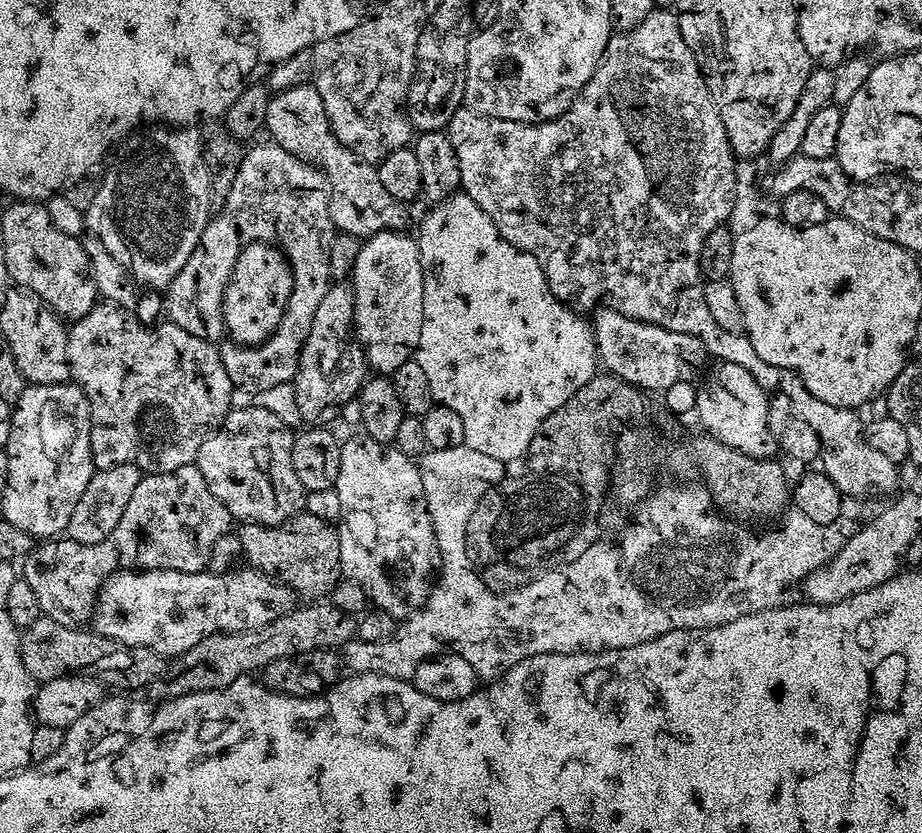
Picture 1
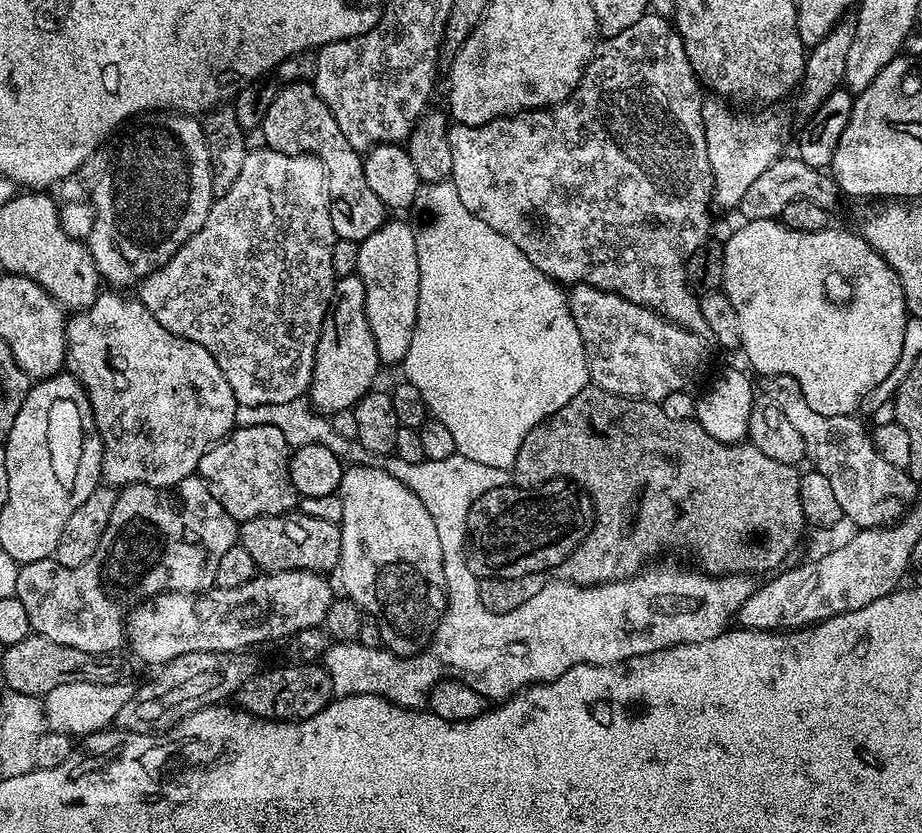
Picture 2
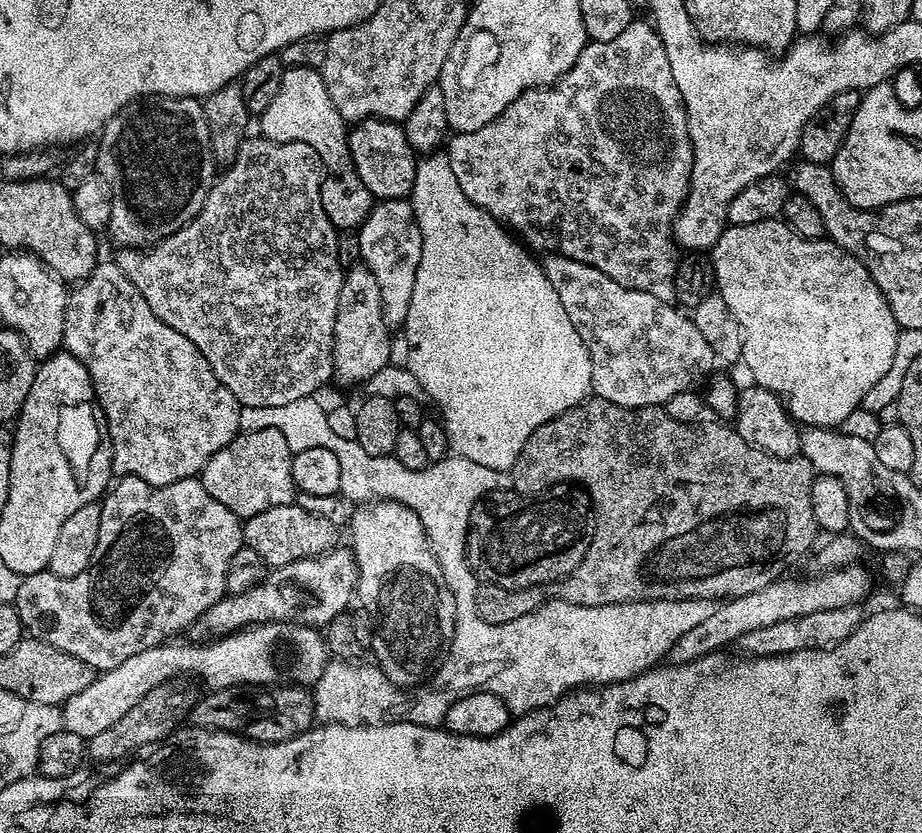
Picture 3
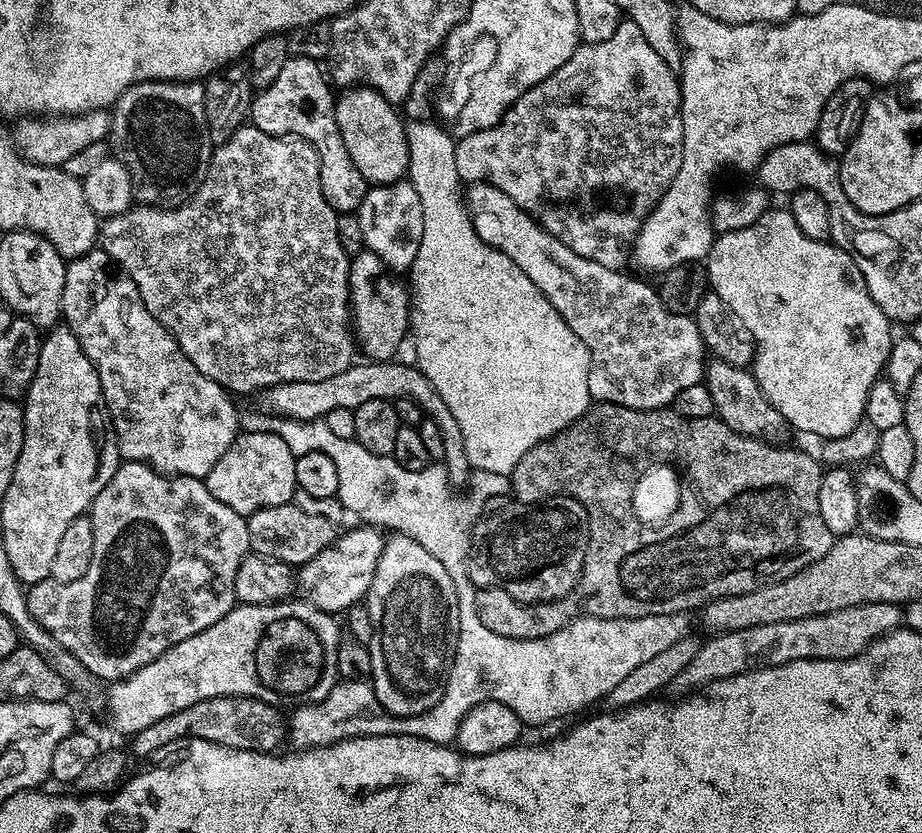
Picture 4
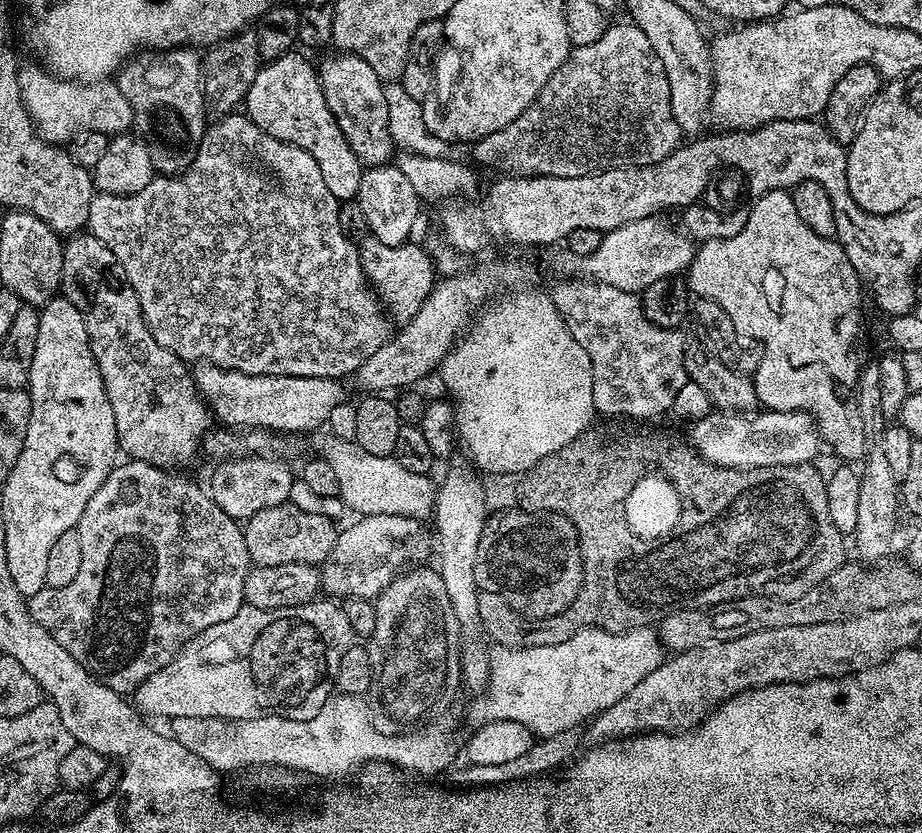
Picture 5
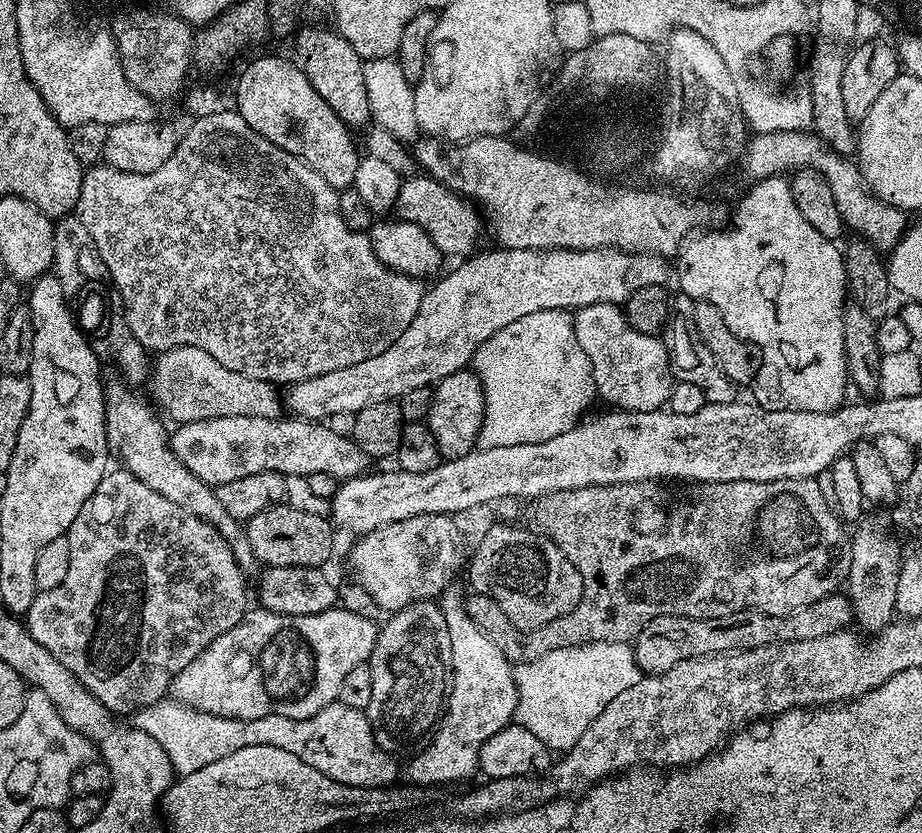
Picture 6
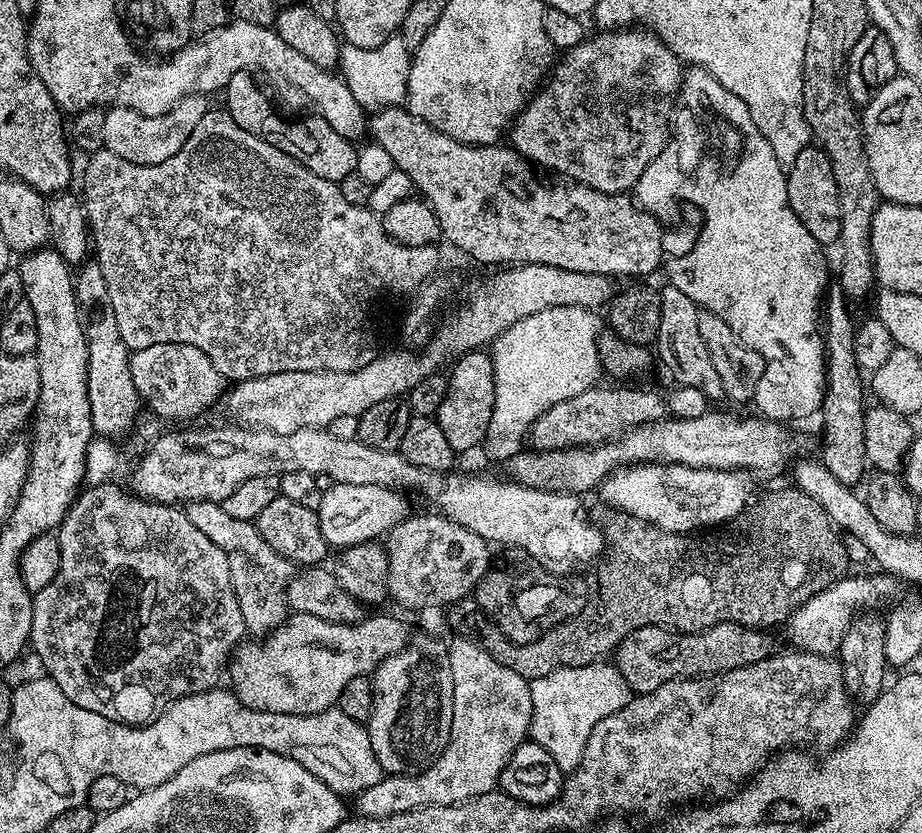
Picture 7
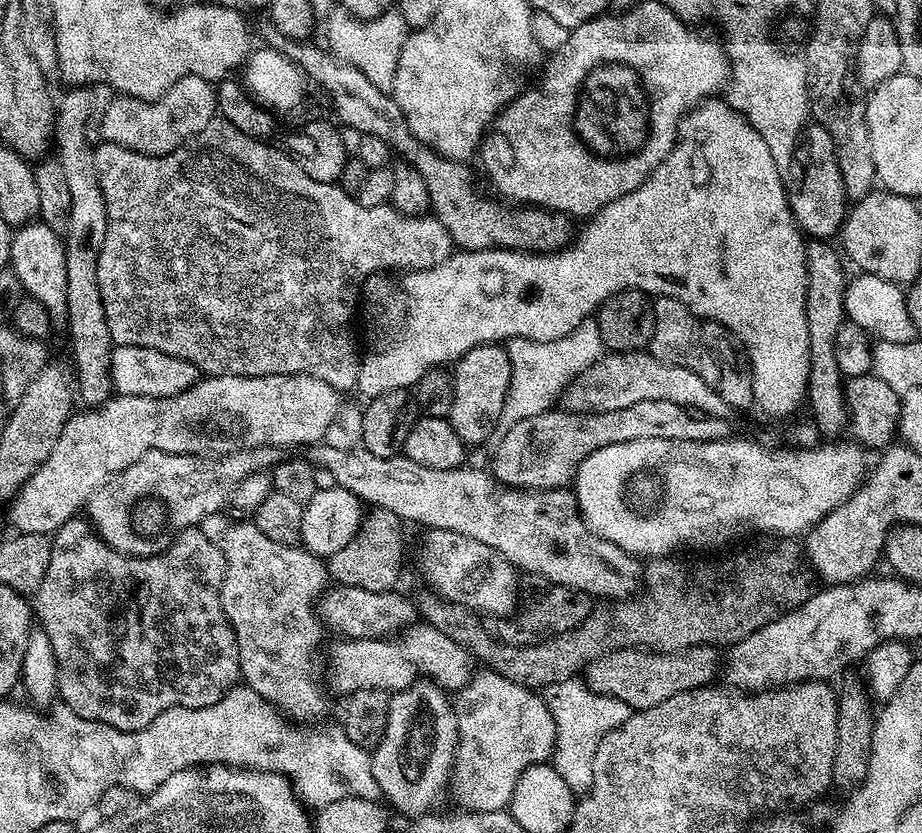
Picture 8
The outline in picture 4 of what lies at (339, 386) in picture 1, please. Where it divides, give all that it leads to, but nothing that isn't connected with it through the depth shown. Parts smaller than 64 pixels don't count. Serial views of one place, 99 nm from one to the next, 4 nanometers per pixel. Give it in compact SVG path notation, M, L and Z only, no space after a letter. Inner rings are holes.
M367 250L355 253L348 261L348 299L350 301L350 316L354 321L354 332L358 337L358 348L361 353L364 352L369 361L378 360L391 361L392 356L400 348L400 343L405 343L406 337L410 332L408 323L408 314L410 311L410 292L406 287L405 281L397 278L389 269L384 267L382 258L378 254Z

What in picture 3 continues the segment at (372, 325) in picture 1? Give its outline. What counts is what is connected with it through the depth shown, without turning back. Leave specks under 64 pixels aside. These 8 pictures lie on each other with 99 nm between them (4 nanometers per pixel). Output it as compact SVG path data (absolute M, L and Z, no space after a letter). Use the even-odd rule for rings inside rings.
M411 199L381 200L373 203L370 214L358 229L360 258L378 282L382 294L382 314L390 326L403 325L410 298L414 294L414 274L422 258L422 234L414 218Z

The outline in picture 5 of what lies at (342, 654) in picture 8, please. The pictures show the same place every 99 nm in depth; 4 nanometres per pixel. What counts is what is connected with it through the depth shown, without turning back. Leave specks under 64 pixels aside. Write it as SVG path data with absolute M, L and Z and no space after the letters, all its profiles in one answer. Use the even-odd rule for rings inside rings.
M317 598L302 606L286 606L282 610L258 610L243 607L234 614L234 618L226 618L226 622L218 622L218 626L210 626L210 630L202 630L169 664L162 666L150 678L146 678L137 686L134 693L134 704L145 717L165 716L168 722L178 718L202 718L203 720L257 720L263 716L285 716L291 720L309 720L322 710L322 706L334 695L338 662L342 662L342 654L354 643L350 630L350 622L346 622L346 614L339 603L328 598Z

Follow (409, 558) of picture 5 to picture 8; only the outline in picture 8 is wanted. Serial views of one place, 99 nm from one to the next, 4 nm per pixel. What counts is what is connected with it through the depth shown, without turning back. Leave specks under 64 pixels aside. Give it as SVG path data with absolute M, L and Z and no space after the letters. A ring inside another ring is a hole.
M429 528L423 533L420 540L420 549L416 552L416 568L420 571L422 579L428 583L427 587L455 604L461 604L475 610L477 613L493 612L496 618L508 618L513 615L516 608L516 576L517 569L512 567L511 562L502 558L498 550L485 546L483 542L474 542L474 538L466 538L466 534L454 534L454 530L438 530Z

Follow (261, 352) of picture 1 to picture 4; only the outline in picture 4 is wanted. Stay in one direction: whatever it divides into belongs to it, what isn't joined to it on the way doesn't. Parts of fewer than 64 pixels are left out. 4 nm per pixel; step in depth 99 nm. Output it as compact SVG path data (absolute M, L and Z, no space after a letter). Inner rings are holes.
M251 126L239 128L232 137L224 144L215 145L212 160L208 163L208 173L202 182L202 186L196 193L192 195L192 199L179 206L133 206L128 211L118 214L117 216L107 217L102 224L102 248L103 251L109 252L114 257L117 264L130 274L130 278L134 278L134 282L138 286L138 294L142 298L142 302L146 306L146 310L150 310L150 314L154 314L154 318L158 318L160 325L171 334L178 342L178 346L182 350L182 354L186 354L186 358L190 358L190 362L194 362L194 366L198 366L198 370L202 370L202 374L206 374L206 378L210 378L214 382L218 382L223 388L227 388L229 393L236 392L256 392L263 393L266 388L273 388L275 384L285 384L286 382L322 382L322 378L334 378L334 374L342 374L342 370L349 368L358 356L358 344L354 339L354 324L350 319L350 301L348 299L348 261L349 253L338 242L336 237L336 218L337 213L332 211L331 206L326 202L326 198L320 189L320 159L316 153L316 149L312 145L307 144L299 138L285 138L282 136L271 136L262 130Z

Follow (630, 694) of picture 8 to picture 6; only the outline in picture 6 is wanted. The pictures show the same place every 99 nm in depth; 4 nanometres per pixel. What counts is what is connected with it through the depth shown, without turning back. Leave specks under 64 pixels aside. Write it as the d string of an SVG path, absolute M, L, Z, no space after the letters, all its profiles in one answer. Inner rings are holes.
M844 594L823 596L785 616L771 616L751 610L705 620L685 616L659 616L641 626L634 637L632 653L641 673L657 676L670 670L670 666L678 666L678 662L686 662L690 658L713 656L719 652L741 652L758 646L806 638L822 638L826 634L845 631L852 623L852 605Z

